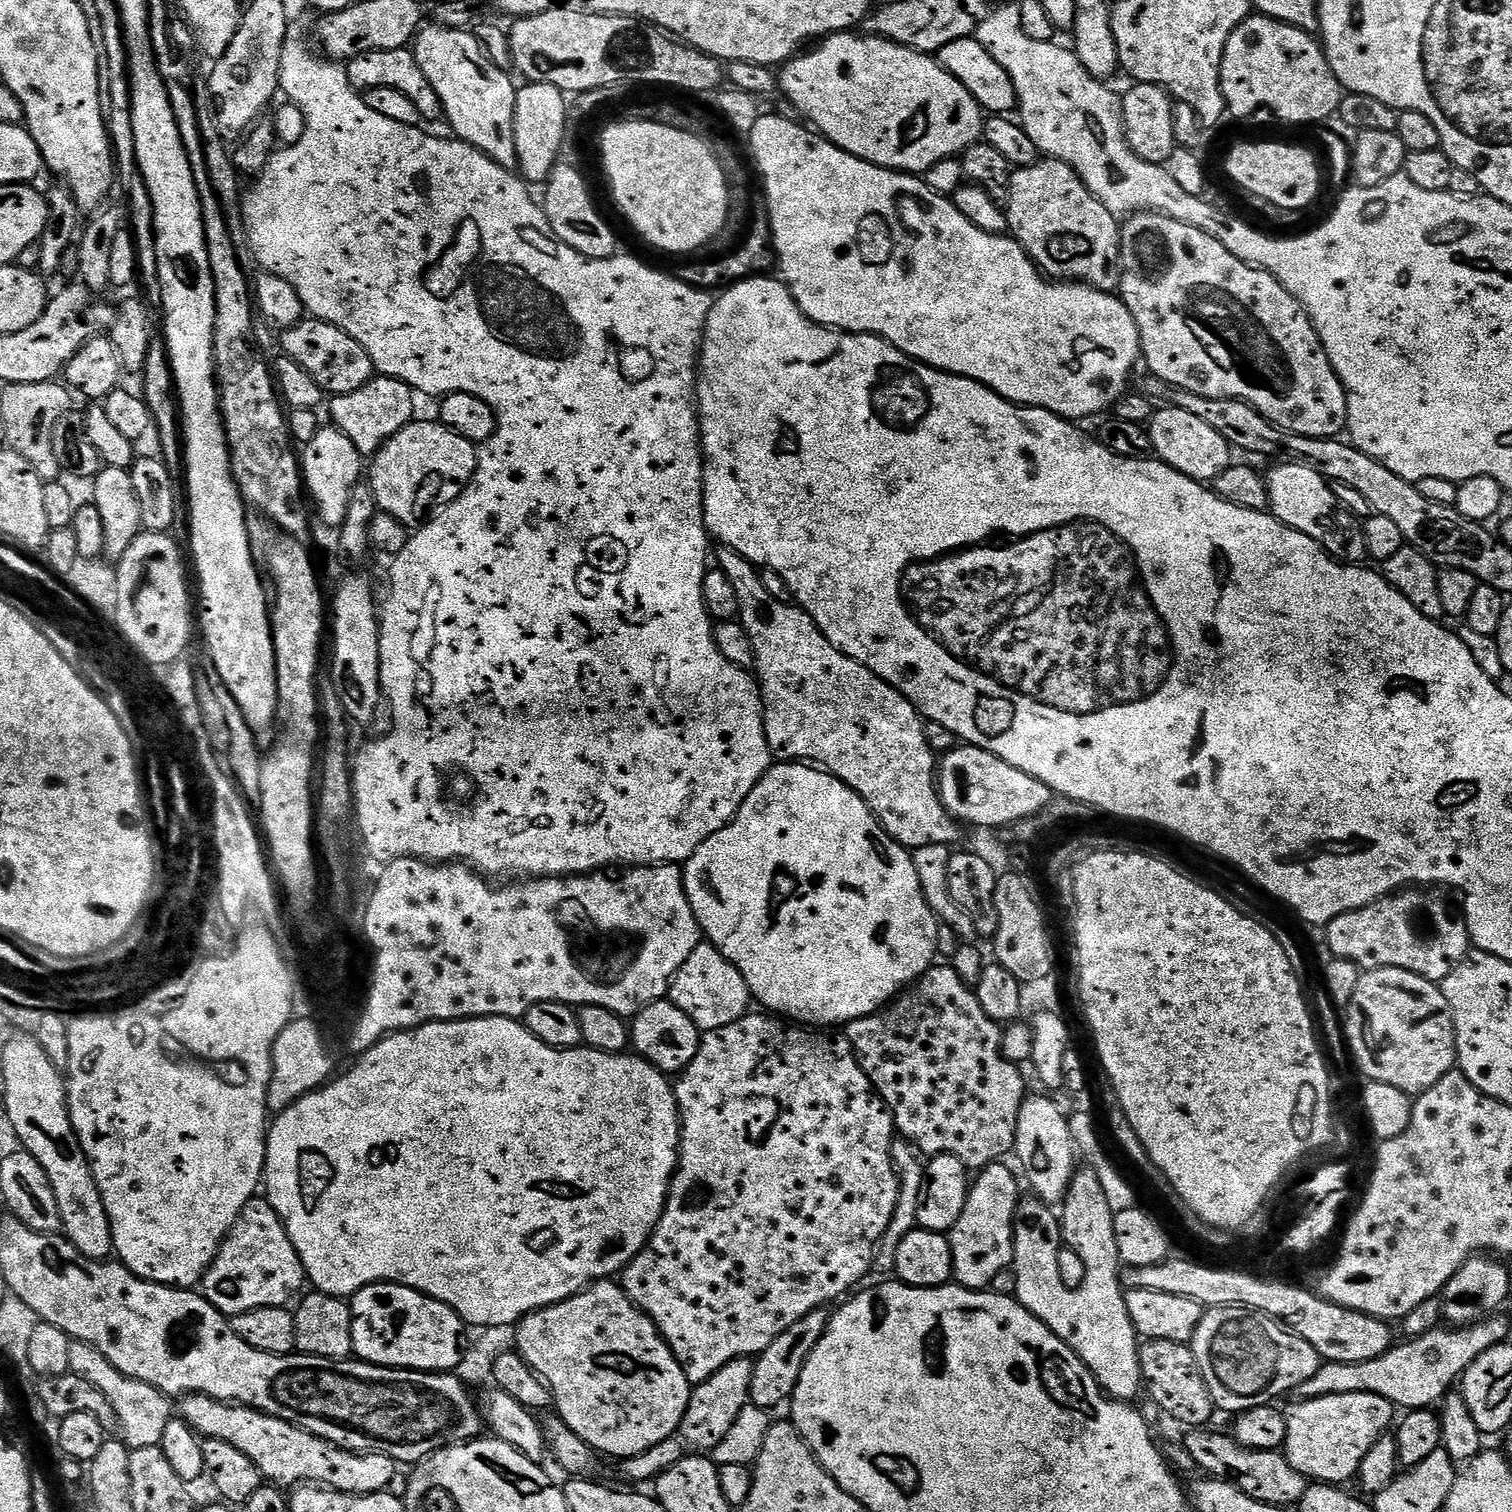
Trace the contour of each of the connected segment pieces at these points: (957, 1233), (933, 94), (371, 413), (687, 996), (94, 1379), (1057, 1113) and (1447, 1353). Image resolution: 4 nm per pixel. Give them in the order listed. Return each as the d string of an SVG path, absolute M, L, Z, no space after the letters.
M1007 1163L989 1164L979 1173L980 1176L971 1181L966 1198L966 1206L962 1210L962 1218L954 1222L950 1233L952 1253L954 1254L954 1280L961 1288L973 1290L987 1289L998 1278L998 1274L1009 1271L1014 1254L1014 1232L1016 1230L1016 1208L1020 1205L1022 1193L1016 1176L1007 1168Z
M852 30L831 33L823 43L816 46L821 46L821 48L814 49L809 56L804 56L805 54L797 55L795 58L787 61L778 72L778 88L781 93L784 91L783 99L795 106L797 113L801 117L805 116L803 119L815 131L819 132L825 140L829 140L832 144L837 144L842 150L849 152L851 156L862 158L866 162L876 164L880 168L891 168L894 172L922 174L926 170L930 170L930 166L934 166L938 162L959 157L969 146L977 143L983 137L986 121L984 109L970 94L970 90L966 90L966 86L962 86L962 82L958 82L958 78L954 78L954 74L950 74L940 65L939 59L933 58L929 53L919 52L913 48L902 46L898 42L884 40L880 36L867 34L855 36L856 34Z
M377 375L362 390L354 390L354 394L331 397L331 423L344 432L350 442L354 442L361 457L372 458L388 439L413 423L412 396L414 389L410 385L389 376Z
M702 942L682 962L672 986L668 989L667 999L672 1001L686 1018L690 1018L699 1026L701 1033L718 1030L722 1026L730 1026L730 1022L738 1022L749 1015L748 1004L753 1003L752 992L746 986L746 978L730 961L720 953L713 944Z
M73 1342L70 1346L70 1371L86 1378L102 1394L106 1394L110 1406L114 1406L116 1420L122 1433L122 1439L129 1449L141 1448L142 1446L154 1446L162 1442L162 1434L166 1434L166 1426L174 1419L172 1412L173 1401L164 1393L159 1392L154 1386L146 1382L138 1382L126 1374L122 1374L102 1353L94 1346Z
M1044 1096L1025 1097L1022 1106L1019 1108L1018 1126L1016 1127L1015 1155L1018 1154L1020 1162L1028 1176L1031 1188L1035 1191L1035 1197L1046 1204L1059 1205L1068 1191L1069 1182L1076 1173L1076 1160L1078 1152L1069 1128L1069 1117L1060 1110L1059 1106L1048 1097Z
M1497 1314L1471 1328L1441 1326L1421 1336L1405 1339L1405 1344L1397 1343L1386 1354L1370 1358L1370 1362L1321 1363L1316 1373L1296 1387L1295 1399L1309 1400L1330 1394L1374 1394L1386 1398L1400 1410L1431 1409L1453 1391L1452 1383L1455 1380L1457 1383L1479 1356L1509 1339L1506 1317Z

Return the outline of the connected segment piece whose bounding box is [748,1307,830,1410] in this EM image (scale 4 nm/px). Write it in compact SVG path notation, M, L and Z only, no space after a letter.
M827 1307L816 1308L810 1314L806 1314L806 1318L794 1322L790 1330L786 1330L765 1352L755 1357L748 1391L751 1403L771 1410L774 1406L778 1406L778 1402L792 1399L798 1386L798 1378L802 1374L802 1366L806 1366L814 1346L818 1346L818 1342L823 1338L829 1319L830 1312Z

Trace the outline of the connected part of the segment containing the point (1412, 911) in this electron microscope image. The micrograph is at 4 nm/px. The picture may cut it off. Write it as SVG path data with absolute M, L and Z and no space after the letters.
M1409 886L1399 892L1394 892L1390 896L1383 896L1381 900L1374 901L1370 906L1362 906L1353 912L1342 914L1338 918L1334 918L1327 924L1328 929L1328 943L1326 945L1327 951L1332 951L1331 955L1337 960L1349 960L1354 962L1361 968L1361 970L1371 970L1374 968L1401 968L1407 972L1418 974L1422 978L1431 980L1433 982L1443 982L1450 973L1454 971L1460 963L1464 961L1464 957L1470 952L1470 937L1468 935L1468 921L1464 919L1463 915L1458 914L1439 896L1439 891L1425 890L1420 886Z

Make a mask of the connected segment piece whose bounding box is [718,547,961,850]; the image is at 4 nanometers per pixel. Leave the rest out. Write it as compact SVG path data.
M721 547L719 551L719 571L724 572L726 578L730 578L734 590L738 593L738 606L740 607L738 623L744 627L746 634L750 634L752 645L754 646L754 654L756 655L754 672L758 677L759 683L762 685L762 695L764 698L764 729L766 730L766 742L770 746L773 757L780 762L811 762L813 765L831 772L832 775L837 776L842 782L846 782L846 786L853 788L853 790L867 802L872 813L880 820L882 827L888 831L903 848L911 850L913 848L921 848L922 846L930 846L931 844L955 845L955 840L960 836L961 825L946 809L944 809L944 804L940 800L940 789L938 787L938 756L926 742L926 730L924 729L926 721L924 717L916 711L915 706L913 706L900 691L886 683L881 676L877 676L876 673L871 672L866 666L862 666L854 658L850 658L845 652L840 652L836 649L835 646L826 639L820 627L810 619L803 608L792 602L783 604L775 600L766 590L757 565L751 564L746 557L739 556L739 554L733 552L731 548Z

